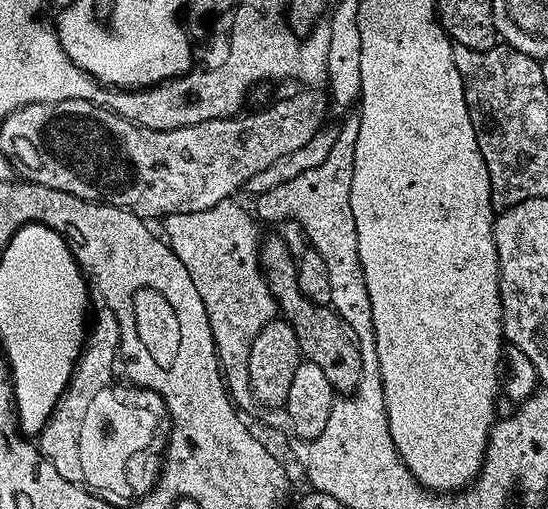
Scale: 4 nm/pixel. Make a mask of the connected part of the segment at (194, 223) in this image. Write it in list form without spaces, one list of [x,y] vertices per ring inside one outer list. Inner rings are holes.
[[[211,209],[213,213],[191,211],[167,215],[163,219],[163,237],[169,249],[179,255],[179,263],[187,267],[191,283],[195,283],[195,291],[199,291],[199,299],[203,299],[217,348],[217,361],[221,364],[221,378],[233,404],[238,410],[246,411],[255,405],[249,370],[251,343],[255,343],[255,335],[274,317],[269,309],[261,309],[261,293],[249,293],[249,261],[217,261],[217,209]],[[245,293],[249,293],[249,297],[245,297]]]

